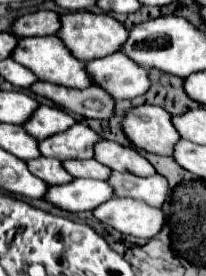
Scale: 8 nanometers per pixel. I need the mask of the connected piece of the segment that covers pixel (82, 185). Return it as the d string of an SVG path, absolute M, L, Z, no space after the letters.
M73 179L63 185L47 187L47 193L43 195L43 199L61 211L81 213L81 211L93 211L111 195L113 195L111 187L105 181Z

